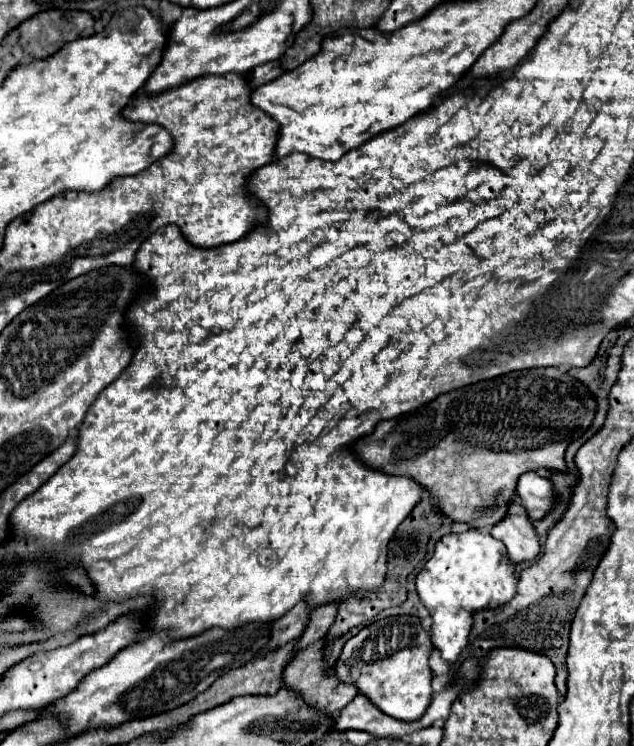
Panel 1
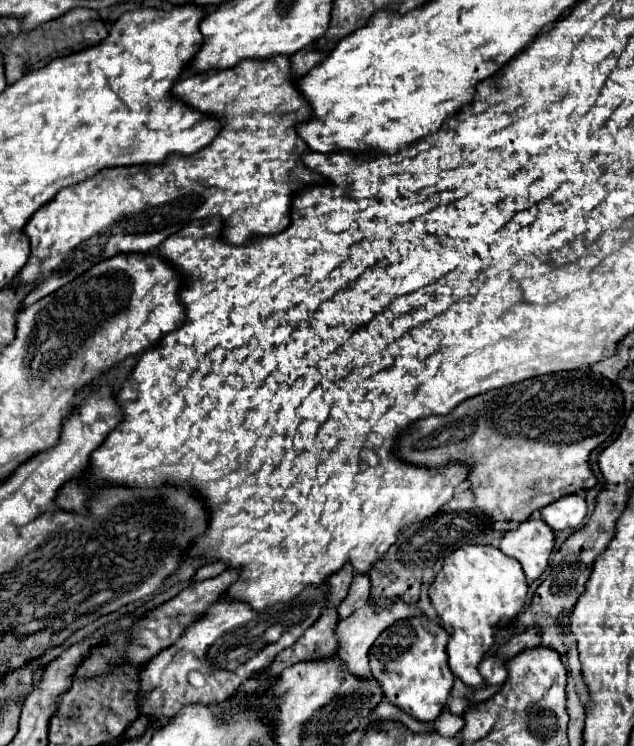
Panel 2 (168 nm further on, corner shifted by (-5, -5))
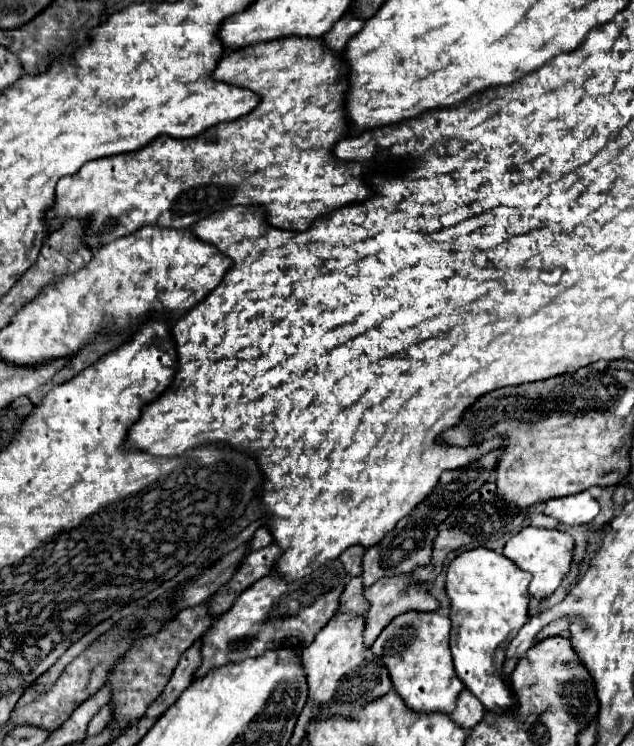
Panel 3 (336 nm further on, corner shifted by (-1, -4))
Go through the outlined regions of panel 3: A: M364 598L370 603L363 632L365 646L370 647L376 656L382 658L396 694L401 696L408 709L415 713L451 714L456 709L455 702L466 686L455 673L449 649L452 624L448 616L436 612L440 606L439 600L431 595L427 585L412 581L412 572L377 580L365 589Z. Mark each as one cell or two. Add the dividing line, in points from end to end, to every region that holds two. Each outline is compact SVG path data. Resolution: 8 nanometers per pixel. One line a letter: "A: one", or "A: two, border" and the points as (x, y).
A: two, border (435, 611), (416, 611), (410, 609), (399, 613), (378, 634), (370, 647)

